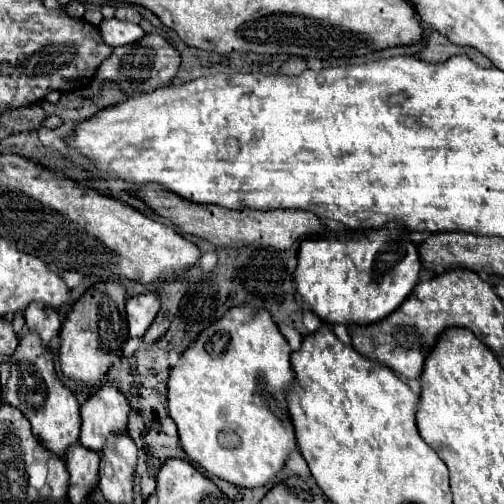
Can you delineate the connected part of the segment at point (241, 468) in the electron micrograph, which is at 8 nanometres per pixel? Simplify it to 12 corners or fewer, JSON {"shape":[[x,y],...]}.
{"shape":[[232,306],[170,368],[184,452],[244,488],[296,448],[290,346]]}

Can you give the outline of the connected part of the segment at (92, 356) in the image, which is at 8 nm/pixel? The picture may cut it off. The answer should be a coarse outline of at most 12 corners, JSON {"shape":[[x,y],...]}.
{"shape":[[90,286],[60,330],[66,378],[88,386],[128,338],[126,288]]}

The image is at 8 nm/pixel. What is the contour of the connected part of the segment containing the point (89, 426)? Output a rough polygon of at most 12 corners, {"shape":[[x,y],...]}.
{"shape":[[108,380],[80,406],[80,442],[100,452],[130,404]]}

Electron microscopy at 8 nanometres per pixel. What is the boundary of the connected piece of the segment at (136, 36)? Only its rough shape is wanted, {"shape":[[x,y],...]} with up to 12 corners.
{"shape":[[102,20],[106,44],[124,46],[140,40],[144,30],[134,22]]}

